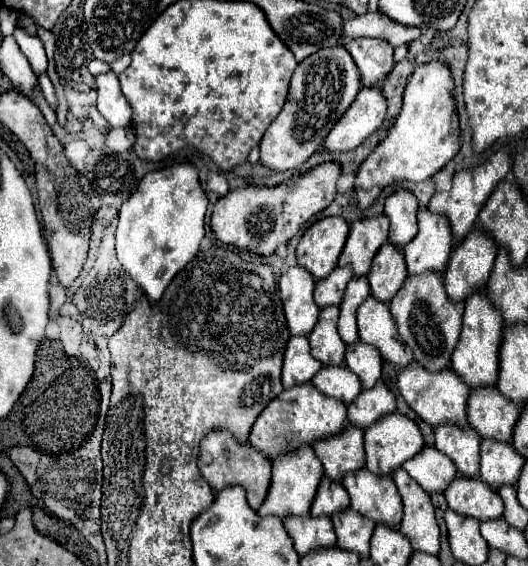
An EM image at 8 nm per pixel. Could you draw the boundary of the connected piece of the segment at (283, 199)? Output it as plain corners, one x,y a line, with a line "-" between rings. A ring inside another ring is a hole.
326,161
318,167
294,175
292,179
276,185
246,185
230,189
214,203
212,231
224,245
250,249
256,255
272,255
280,243
290,241
298,229
318,211
326,209
336,197
336,181
340,177
340,163

